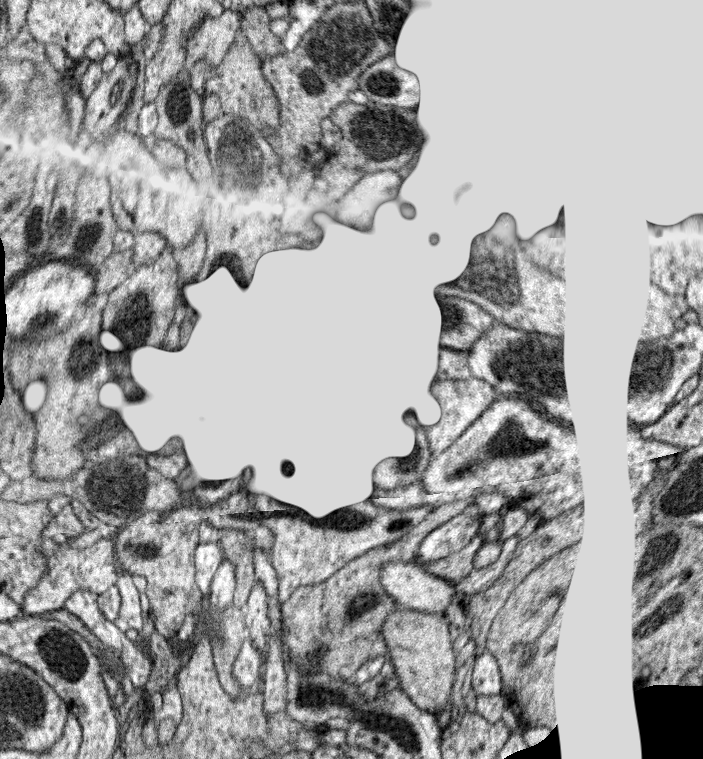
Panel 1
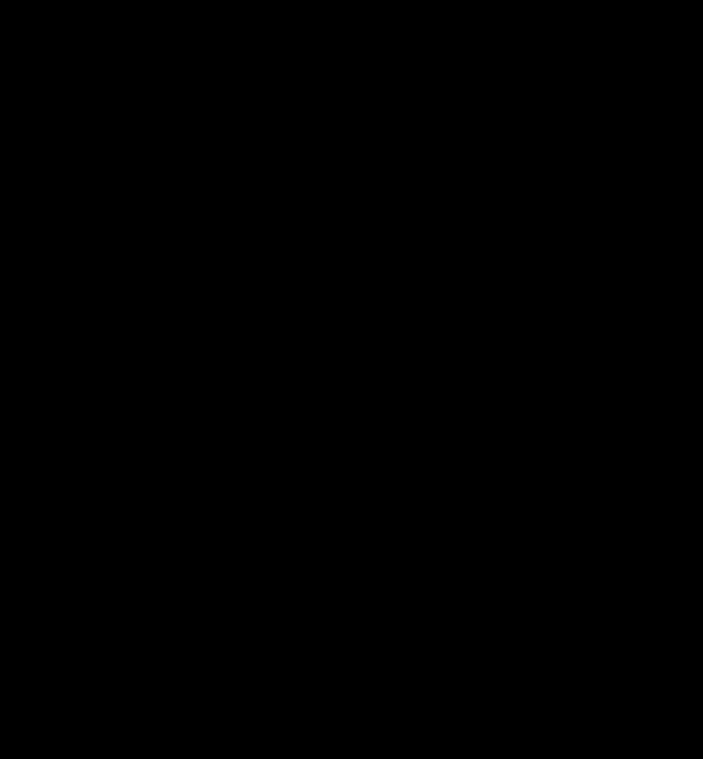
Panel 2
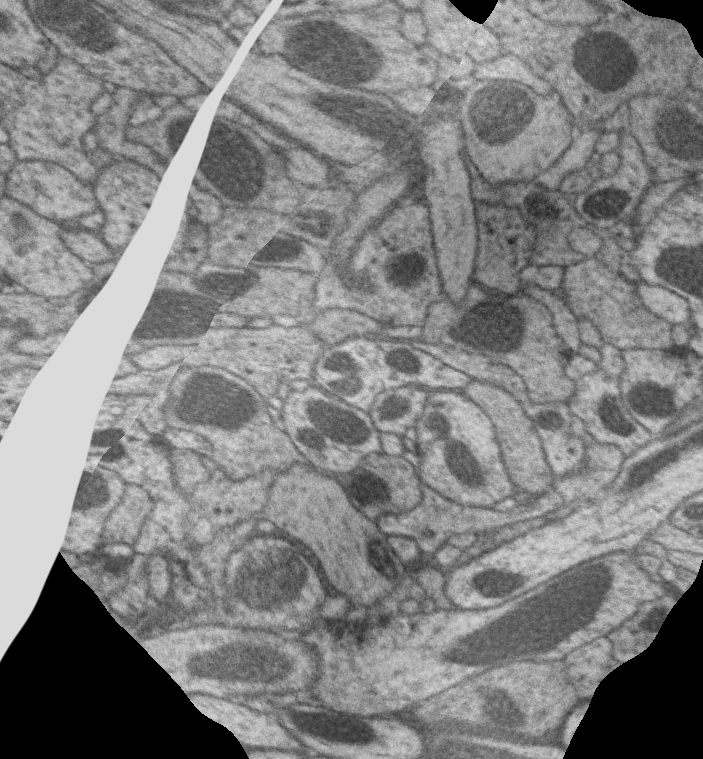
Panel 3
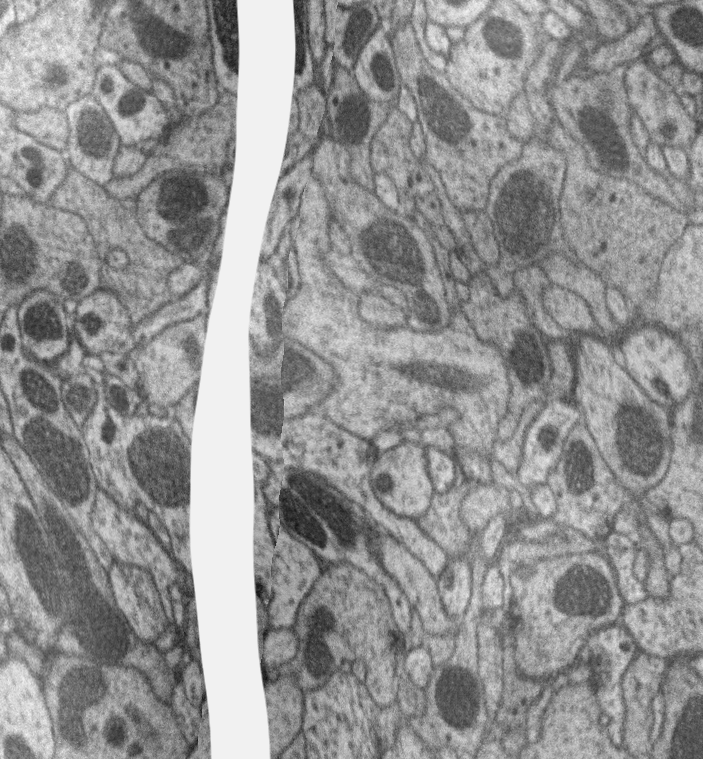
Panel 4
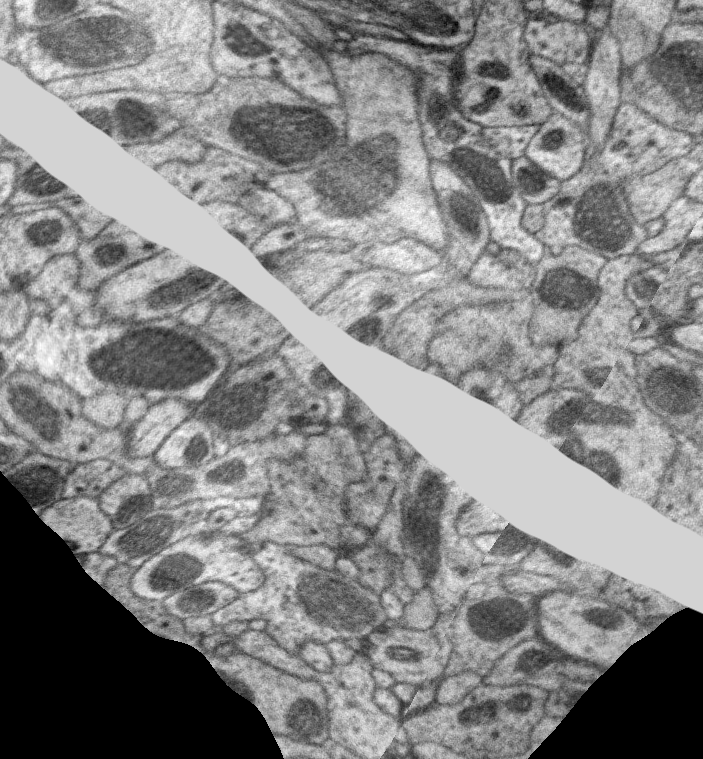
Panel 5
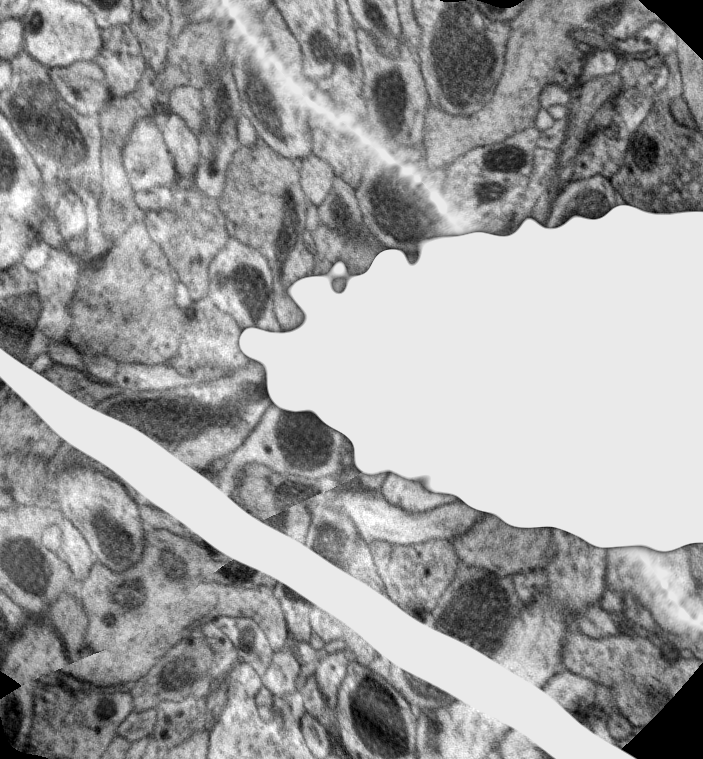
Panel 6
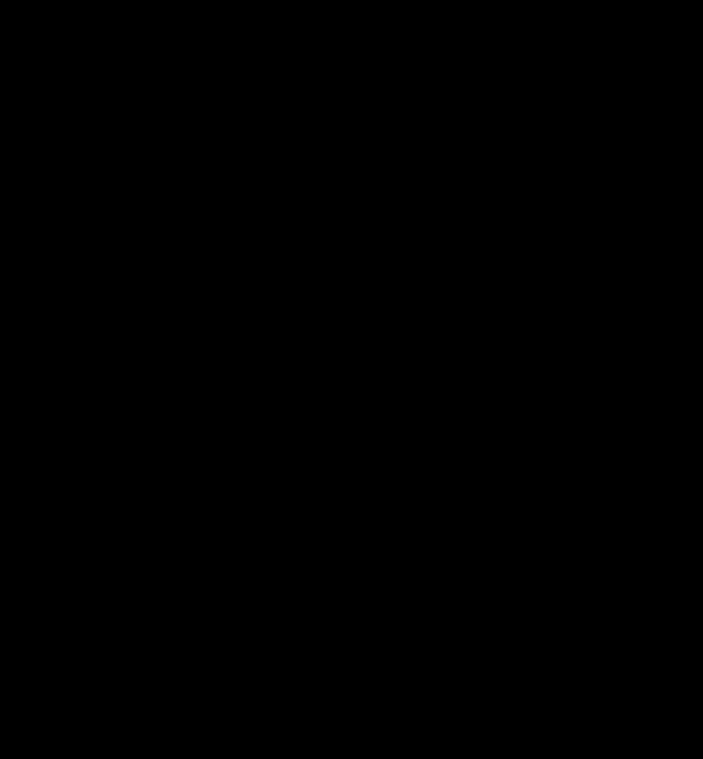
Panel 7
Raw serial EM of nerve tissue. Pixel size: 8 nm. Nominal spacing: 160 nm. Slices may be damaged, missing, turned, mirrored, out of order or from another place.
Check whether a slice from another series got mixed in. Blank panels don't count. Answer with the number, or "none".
none

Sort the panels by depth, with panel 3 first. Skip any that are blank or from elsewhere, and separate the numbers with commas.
3, 6, 5, 1, 4

